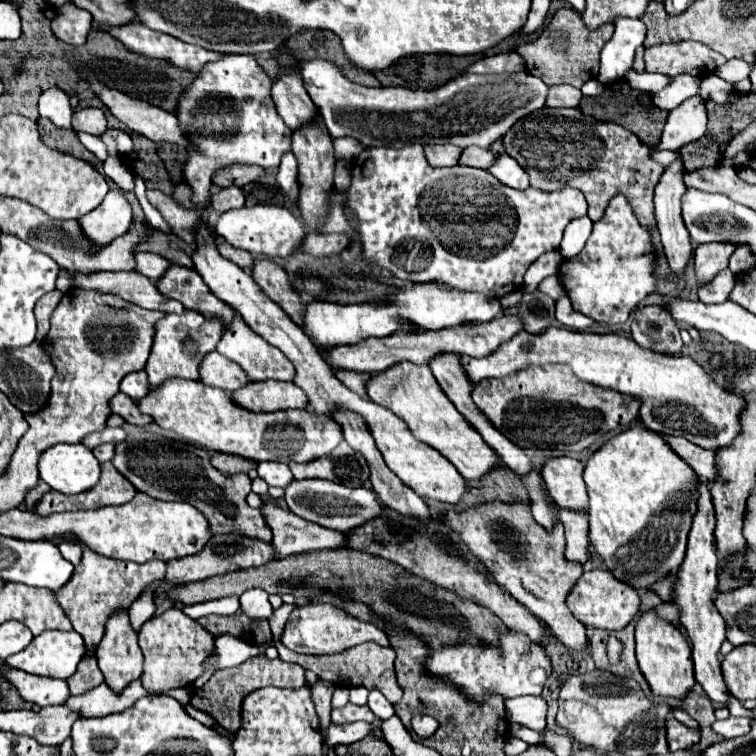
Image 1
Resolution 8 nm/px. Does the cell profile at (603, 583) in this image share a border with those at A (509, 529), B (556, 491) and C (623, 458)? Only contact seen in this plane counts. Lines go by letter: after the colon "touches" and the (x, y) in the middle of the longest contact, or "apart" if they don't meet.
A: touches (568, 607)
B: apart
C: touches (619, 580)

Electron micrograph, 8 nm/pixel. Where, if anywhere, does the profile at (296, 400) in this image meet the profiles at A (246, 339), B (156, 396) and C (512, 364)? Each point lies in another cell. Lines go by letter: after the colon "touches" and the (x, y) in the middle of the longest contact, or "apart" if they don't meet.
A: touches (271, 379)
B: touches (261, 412)
C: apart

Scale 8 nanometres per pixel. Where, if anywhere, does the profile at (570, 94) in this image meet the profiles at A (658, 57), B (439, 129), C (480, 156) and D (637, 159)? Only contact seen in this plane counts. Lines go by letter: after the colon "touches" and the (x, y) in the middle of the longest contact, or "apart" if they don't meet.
A: apart
B: touches (545, 96)
C: apart
D: touches (561, 108)

